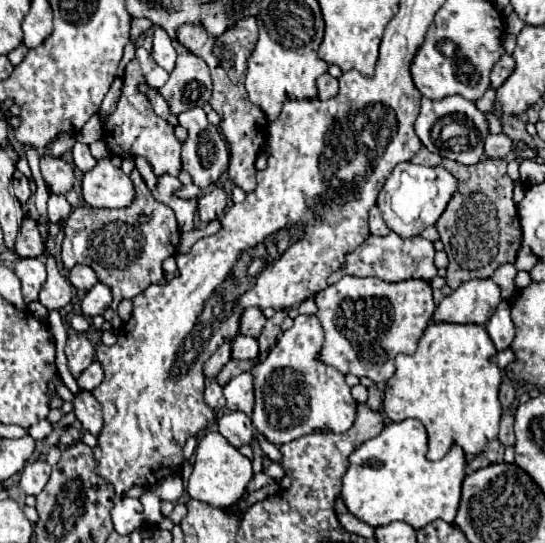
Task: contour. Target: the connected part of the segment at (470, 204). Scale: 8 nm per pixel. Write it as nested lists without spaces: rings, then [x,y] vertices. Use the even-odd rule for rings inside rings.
[[[444,160],[442,166],[458,178],[458,190],[452,196],[448,208],[438,218],[436,228],[448,254],[448,276],[446,284],[458,288],[468,280],[492,278],[496,268],[516,260],[522,244],[522,230],[518,214],[514,212],[514,180],[506,174],[506,160],[480,160],[474,166],[464,166],[454,160]],[[514,226],[516,226],[516,248],[514,248]]]

